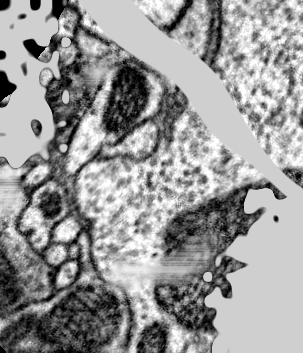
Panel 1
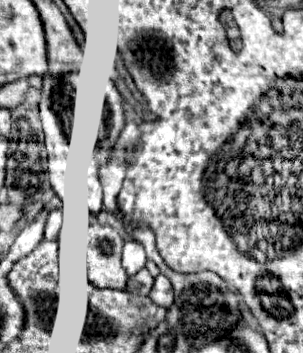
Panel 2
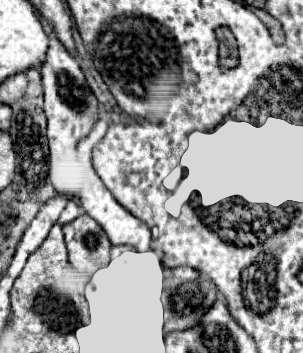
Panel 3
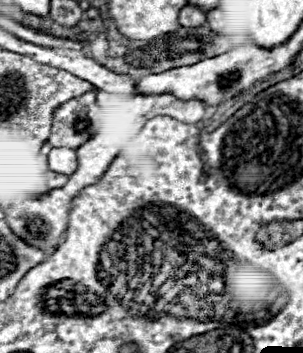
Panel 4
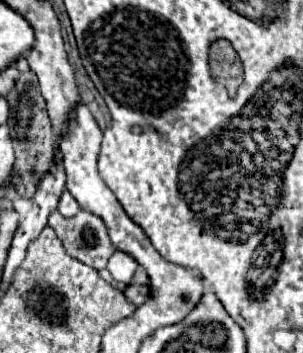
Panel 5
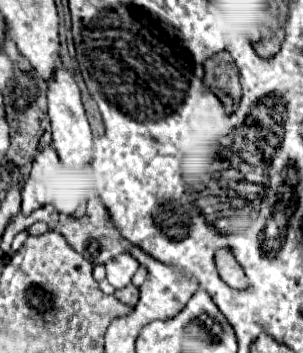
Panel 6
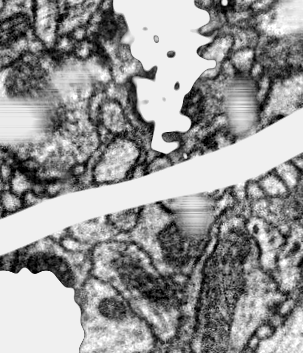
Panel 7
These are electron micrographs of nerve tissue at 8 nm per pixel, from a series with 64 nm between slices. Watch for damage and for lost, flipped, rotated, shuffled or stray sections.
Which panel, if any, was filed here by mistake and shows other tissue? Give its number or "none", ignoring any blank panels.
7

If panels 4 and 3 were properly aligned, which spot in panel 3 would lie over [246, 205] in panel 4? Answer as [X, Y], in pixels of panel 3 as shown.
[194, 87]

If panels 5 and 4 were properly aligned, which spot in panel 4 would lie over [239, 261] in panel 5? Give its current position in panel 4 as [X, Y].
[81, 275]

